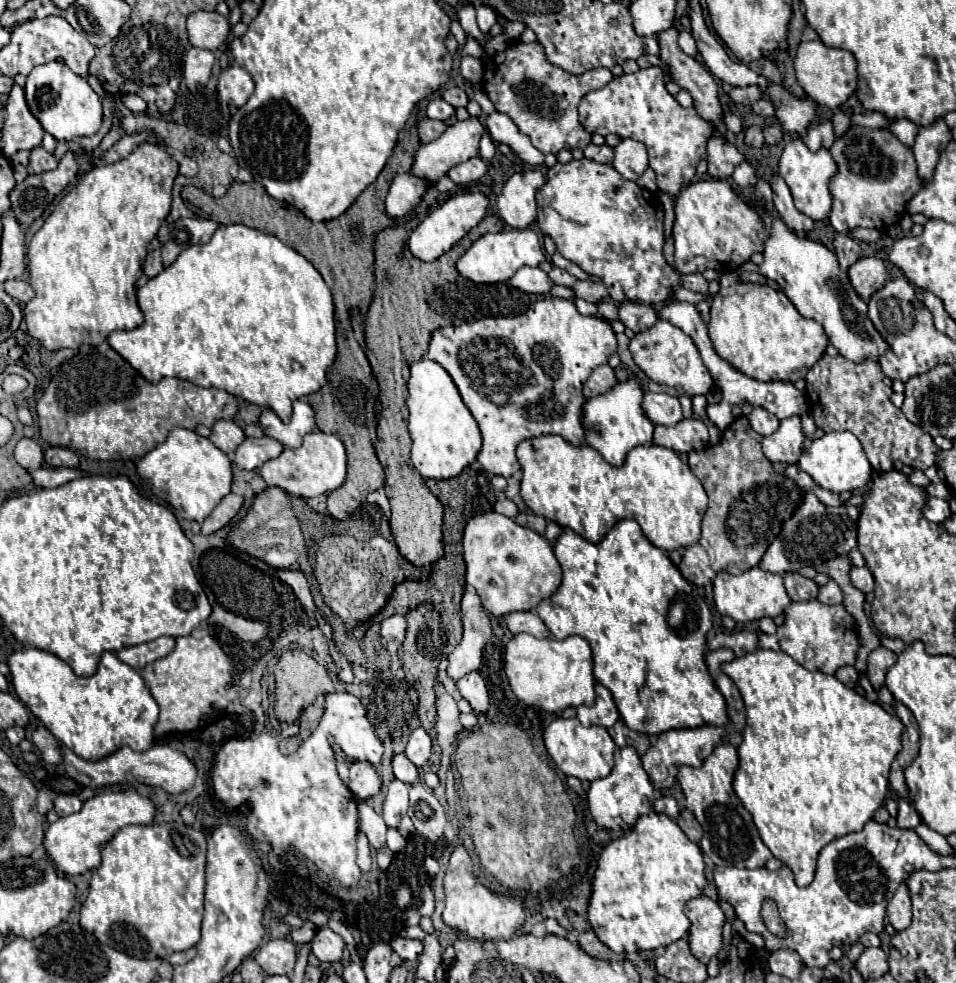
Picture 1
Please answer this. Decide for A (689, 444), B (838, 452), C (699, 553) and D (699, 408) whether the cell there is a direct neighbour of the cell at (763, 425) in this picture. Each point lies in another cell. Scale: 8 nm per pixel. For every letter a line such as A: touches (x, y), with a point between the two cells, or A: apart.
A: apart
B: apart
C: touches (751, 425)
D: apart

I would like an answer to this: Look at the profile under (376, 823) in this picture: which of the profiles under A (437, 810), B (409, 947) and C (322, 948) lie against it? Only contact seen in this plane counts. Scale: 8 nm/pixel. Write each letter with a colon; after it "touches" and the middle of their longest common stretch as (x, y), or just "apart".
A: apart
B: apart
C: apart

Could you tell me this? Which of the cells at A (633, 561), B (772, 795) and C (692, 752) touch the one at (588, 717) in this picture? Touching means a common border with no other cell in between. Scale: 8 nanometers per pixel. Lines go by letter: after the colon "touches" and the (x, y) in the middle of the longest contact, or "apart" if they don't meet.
A: touches (611, 696)
B: apart
C: apart

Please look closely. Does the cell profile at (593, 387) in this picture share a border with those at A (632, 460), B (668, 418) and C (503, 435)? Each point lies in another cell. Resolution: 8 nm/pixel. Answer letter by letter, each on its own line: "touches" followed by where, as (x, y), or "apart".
A: apart
B: apart
C: touches (587, 379)

